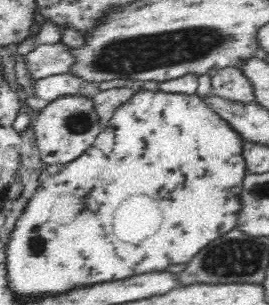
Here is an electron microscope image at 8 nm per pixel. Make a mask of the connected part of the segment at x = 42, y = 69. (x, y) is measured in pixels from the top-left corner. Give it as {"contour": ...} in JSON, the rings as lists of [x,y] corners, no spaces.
{"contour":[[[60,42],[57,44],[42,44],[32,51],[22,55],[26,71],[35,80],[50,75],[67,73],[72,57]]]}

